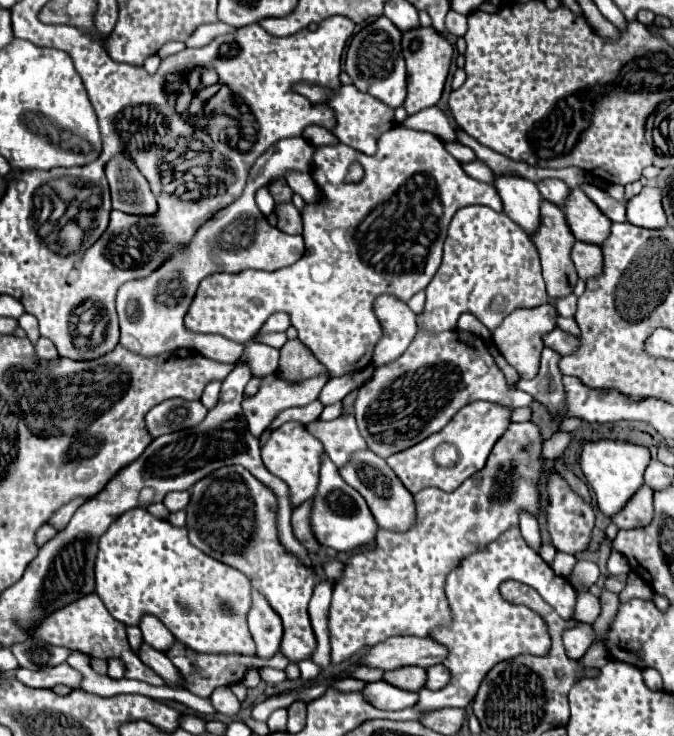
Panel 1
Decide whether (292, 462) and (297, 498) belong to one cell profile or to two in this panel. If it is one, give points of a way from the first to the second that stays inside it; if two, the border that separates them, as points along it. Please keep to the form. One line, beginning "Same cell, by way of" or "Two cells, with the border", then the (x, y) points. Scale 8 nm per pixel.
Same cell, by way of (291, 480)

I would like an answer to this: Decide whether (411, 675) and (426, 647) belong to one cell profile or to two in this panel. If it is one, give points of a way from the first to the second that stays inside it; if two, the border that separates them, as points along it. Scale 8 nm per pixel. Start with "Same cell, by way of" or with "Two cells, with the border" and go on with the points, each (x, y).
Two cells, with the border (385, 671), (397, 670), (398, 668), (403, 668), (406, 666), (421, 666), (422, 668), (427, 669)

